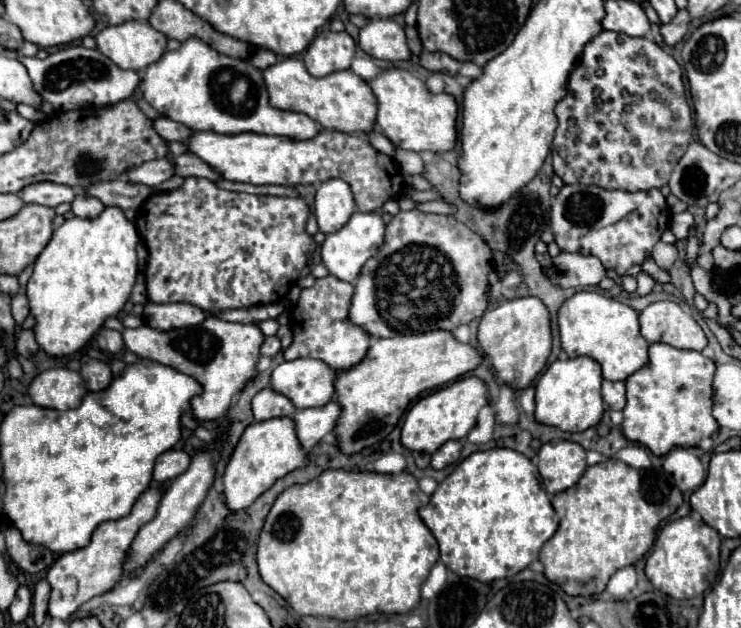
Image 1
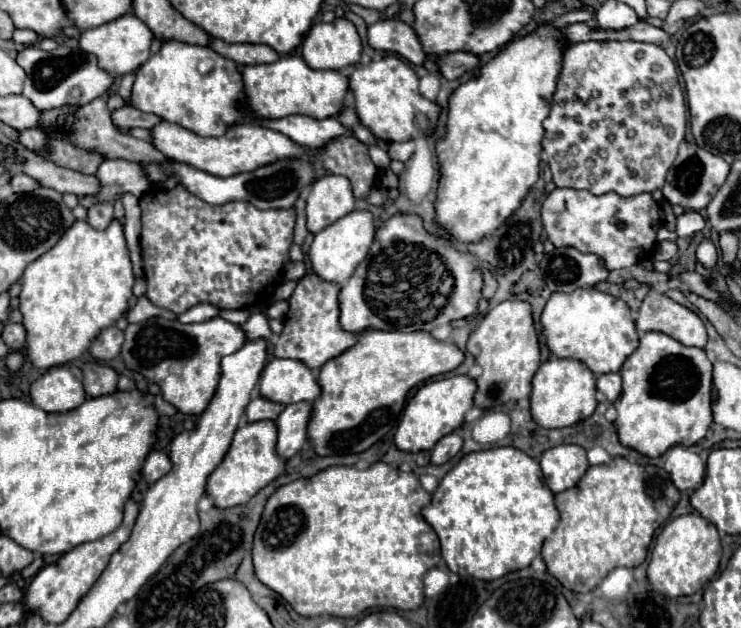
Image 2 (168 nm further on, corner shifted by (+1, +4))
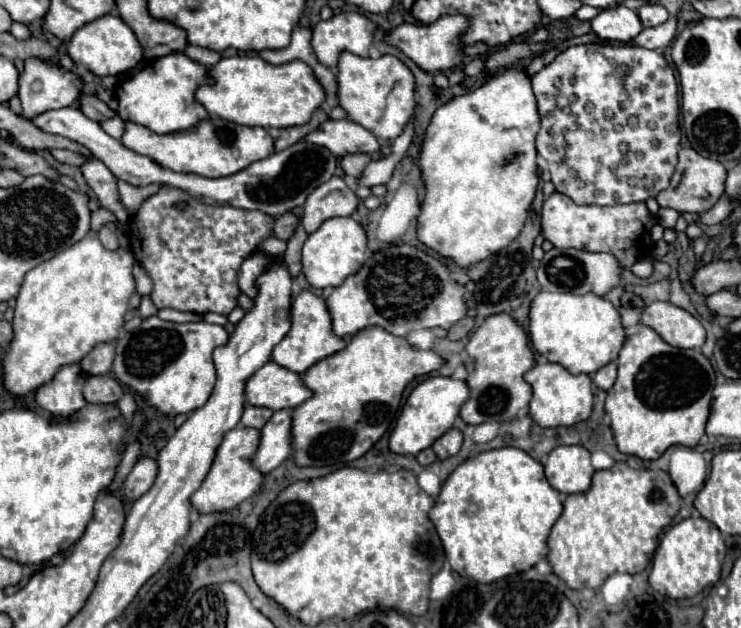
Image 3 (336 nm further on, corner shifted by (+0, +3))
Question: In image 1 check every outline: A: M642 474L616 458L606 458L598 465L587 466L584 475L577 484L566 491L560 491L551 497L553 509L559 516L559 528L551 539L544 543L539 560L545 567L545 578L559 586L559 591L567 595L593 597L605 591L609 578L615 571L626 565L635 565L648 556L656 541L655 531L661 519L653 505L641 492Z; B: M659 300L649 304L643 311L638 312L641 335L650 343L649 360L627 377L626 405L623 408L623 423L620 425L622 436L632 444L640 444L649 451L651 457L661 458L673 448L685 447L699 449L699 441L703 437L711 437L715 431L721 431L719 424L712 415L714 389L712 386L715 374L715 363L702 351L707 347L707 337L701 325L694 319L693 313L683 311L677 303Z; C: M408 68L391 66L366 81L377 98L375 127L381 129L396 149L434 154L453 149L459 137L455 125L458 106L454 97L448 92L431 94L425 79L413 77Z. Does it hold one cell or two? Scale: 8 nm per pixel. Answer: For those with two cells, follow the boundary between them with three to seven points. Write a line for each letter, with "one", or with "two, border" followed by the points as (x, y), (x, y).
A: one
B: two, border (650, 344), (652, 342), (664, 342), (677, 348), (689, 348), (701, 352)
C: one

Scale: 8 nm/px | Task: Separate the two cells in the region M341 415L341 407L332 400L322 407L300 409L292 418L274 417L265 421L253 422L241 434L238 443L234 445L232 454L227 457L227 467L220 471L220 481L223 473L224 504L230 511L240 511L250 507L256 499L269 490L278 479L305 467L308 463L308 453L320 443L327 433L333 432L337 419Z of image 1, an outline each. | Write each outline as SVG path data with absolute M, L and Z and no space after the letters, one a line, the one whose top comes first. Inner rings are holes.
M335 400L322 407L300 409L293 414L294 432L306 454L320 443L324 435L333 432L339 415L341 407Z
M274 417L247 426L226 461L229 463L225 471L223 467L220 471L220 481L223 473L223 487L225 487L220 497L230 511L240 511L250 507L278 479L282 479L295 469L305 467L308 463L308 454L298 444L292 418Z

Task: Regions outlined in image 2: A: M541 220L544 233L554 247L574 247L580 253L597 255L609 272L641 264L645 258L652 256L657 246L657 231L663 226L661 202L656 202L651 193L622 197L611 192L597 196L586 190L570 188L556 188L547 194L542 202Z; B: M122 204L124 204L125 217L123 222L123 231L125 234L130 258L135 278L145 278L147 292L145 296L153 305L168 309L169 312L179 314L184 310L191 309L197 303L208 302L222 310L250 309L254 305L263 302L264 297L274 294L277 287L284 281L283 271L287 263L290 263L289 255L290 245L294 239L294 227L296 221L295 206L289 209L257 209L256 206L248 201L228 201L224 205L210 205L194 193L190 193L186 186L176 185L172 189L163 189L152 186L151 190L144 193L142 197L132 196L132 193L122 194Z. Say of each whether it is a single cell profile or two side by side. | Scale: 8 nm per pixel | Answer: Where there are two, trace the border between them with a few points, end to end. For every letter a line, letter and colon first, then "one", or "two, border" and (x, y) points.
A: one
B: two, border (139, 198), (140, 232), (138, 244), (142, 259), (143, 277)

